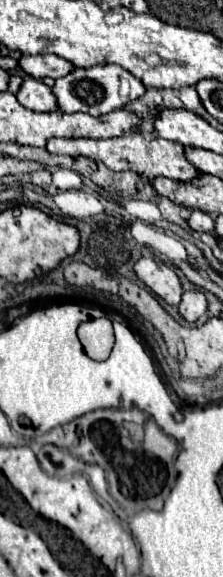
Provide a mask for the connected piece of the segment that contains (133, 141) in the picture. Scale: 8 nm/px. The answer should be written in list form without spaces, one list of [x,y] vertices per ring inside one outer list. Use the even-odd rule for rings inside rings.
[[[128,131],[120,137],[112,139],[48,139],[46,141],[46,151],[54,155],[70,155],[70,157],[88,157],[94,161],[102,161],[106,167],[112,171],[136,171],[138,175],[146,179],[154,177],[168,177],[176,181],[190,181],[192,177],[198,175],[196,167],[184,159],[184,147],[180,143],[172,143],[166,139],[152,139],[148,141],[140,133]]]

